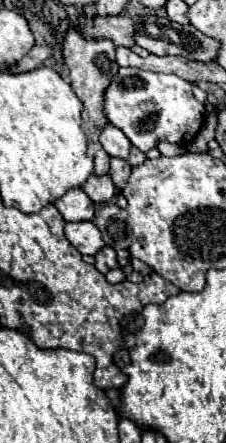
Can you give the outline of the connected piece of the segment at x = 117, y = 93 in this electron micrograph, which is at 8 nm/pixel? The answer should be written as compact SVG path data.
M125 67L119 69L105 91L105 115L109 123L119 127L137 149L147 153L161 141L183 145L193 139L203 127L205 107L195 99L191 83L179 75Z

